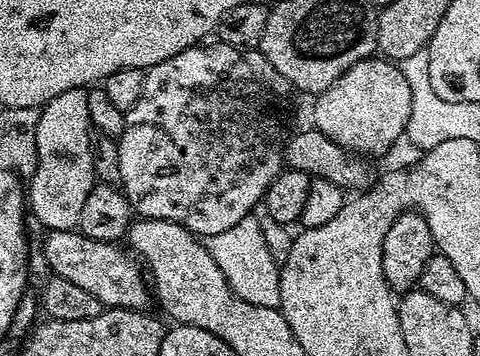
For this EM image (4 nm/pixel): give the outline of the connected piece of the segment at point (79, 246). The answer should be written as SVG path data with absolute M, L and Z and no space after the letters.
M80 230L71 231L49 231L45 237L45 256L49 262L49 270L54 275L63 277L67 281L87 289L91 297L99 297L102 308L122 307L132 311L146 310L151 303L151 287L147 282L146 272L142 264L128 250L120 251L118 244L104 239L92 239L82 235Z

